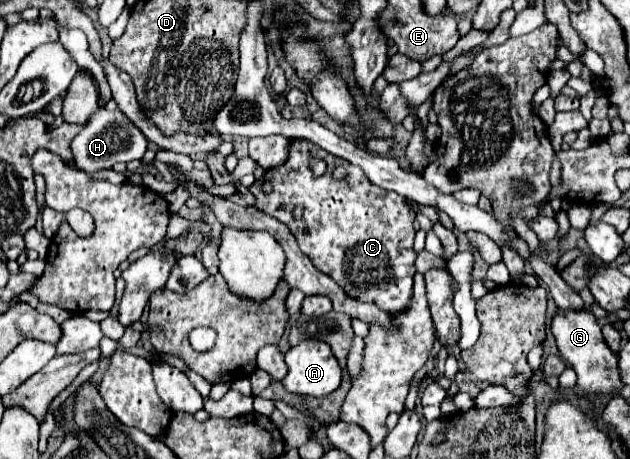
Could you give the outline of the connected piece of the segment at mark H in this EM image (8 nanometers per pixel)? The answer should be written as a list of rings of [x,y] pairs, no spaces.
[[[100,108],[90,116],[86,122],[86,128],[74,138],[72,142],[72,154],[76,160],[76,166],[84,172],[96,172],[102,168],[112,168],[116,162],[130,162],[130,160],[142,160],[146,152],[146,136],[134,128],[134,124],[116,108],[116,110],[106,110]]]

